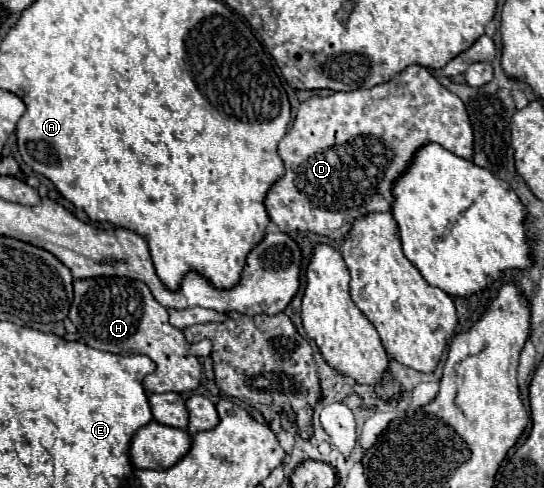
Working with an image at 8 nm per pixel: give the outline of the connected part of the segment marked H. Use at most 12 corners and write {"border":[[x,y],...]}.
{"border":[[74,280],[68,318],[92,348],[146,354],[150,394],[202,366],[144,282]]}

